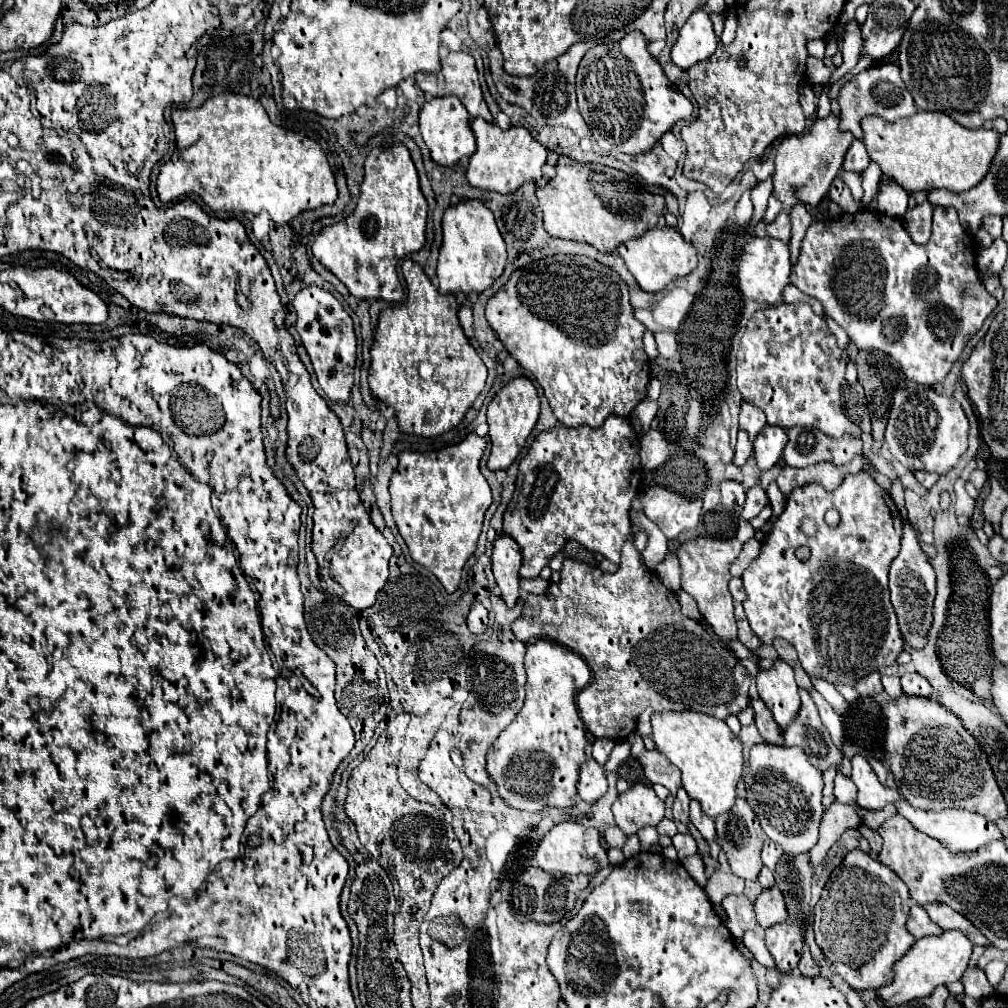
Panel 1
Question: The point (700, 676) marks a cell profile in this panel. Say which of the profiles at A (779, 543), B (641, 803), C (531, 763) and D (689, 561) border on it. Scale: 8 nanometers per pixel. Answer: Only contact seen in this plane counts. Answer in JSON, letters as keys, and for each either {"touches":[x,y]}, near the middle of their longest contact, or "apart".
{"A":"apart","B":"apart","C":{"touches":[584,662]},"D":{"touches":[718,638]}}

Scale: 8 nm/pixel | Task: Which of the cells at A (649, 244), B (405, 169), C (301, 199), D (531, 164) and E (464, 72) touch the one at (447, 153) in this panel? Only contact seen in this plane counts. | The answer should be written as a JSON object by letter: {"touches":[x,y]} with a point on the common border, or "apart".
{"A":"apart","B":"apart","C":"apart","D":{"touches":[474,138]},"E":{"touches":[454,96]}}

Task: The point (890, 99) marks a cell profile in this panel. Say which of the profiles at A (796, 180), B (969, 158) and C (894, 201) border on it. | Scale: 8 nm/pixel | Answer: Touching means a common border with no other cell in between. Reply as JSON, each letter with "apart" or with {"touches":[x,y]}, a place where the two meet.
{"A":{"touches":[844,130]},"B":{"touches":[883,119]},"C":"apart"}

